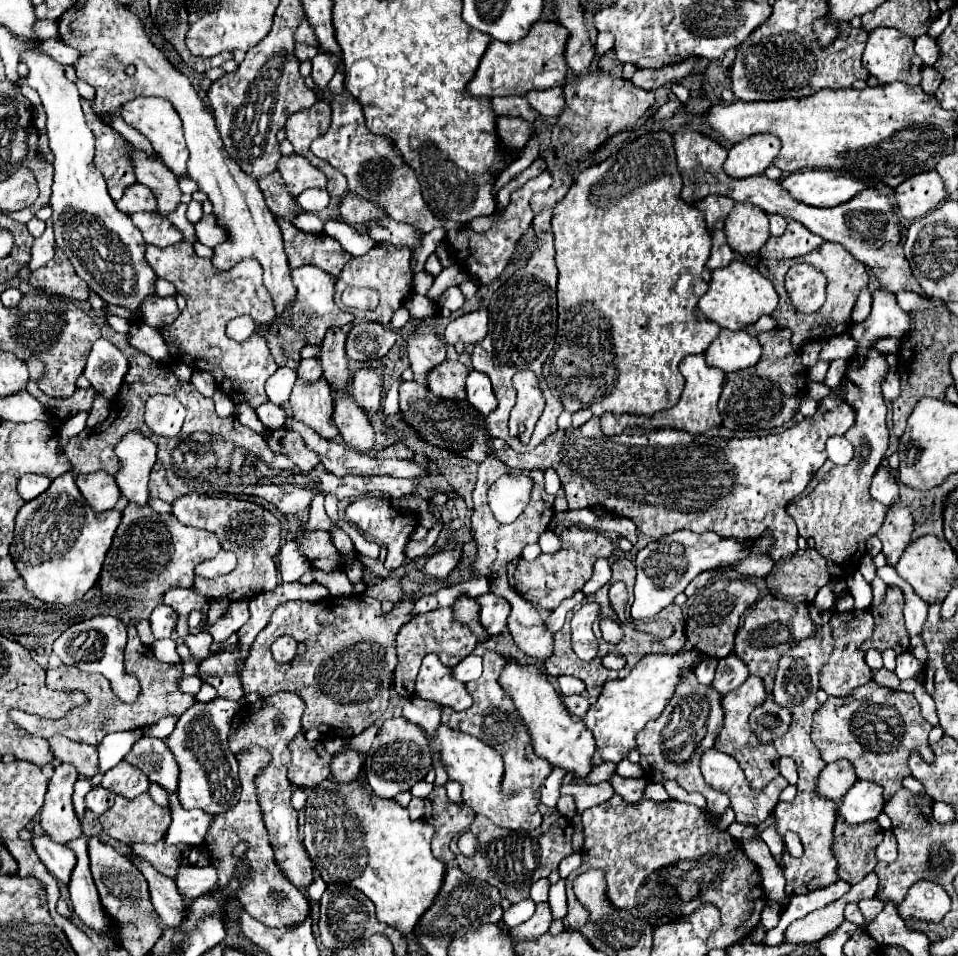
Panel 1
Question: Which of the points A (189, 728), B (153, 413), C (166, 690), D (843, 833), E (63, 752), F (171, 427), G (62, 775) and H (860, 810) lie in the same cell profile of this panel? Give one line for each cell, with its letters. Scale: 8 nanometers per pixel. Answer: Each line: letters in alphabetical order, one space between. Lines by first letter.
A
B F
C
D
E
G
H

